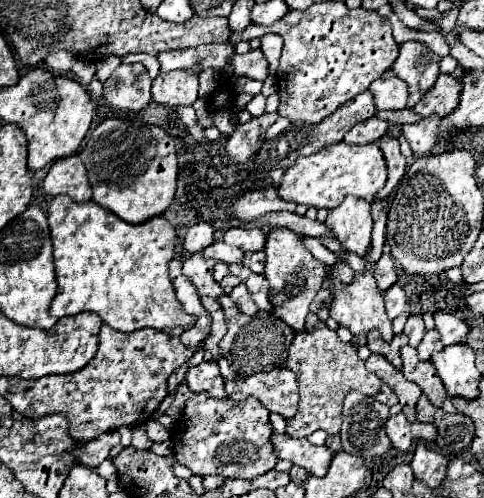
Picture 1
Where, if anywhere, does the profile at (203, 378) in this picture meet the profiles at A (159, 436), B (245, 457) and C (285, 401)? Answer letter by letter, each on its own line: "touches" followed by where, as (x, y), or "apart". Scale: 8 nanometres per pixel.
A: apart
B: touches (210, 396)
C: touches (225, 390)

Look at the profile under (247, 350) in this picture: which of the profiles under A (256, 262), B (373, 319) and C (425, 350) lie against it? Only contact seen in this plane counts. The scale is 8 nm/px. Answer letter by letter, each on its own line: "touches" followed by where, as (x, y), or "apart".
A: apart
B: apart
C: apart

